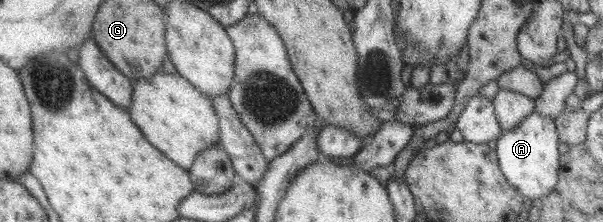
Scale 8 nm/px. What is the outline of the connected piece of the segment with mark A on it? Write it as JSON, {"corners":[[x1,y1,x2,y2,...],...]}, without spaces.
{"corners":[[533,110,519,125,502,131,496,139,495,154,503,177,519,195,532,202,551,192,558,181,559,137,553,121]]}

